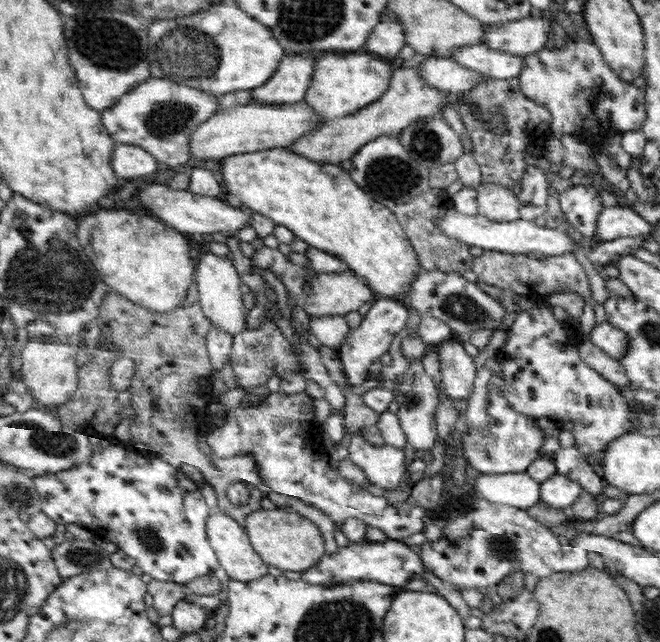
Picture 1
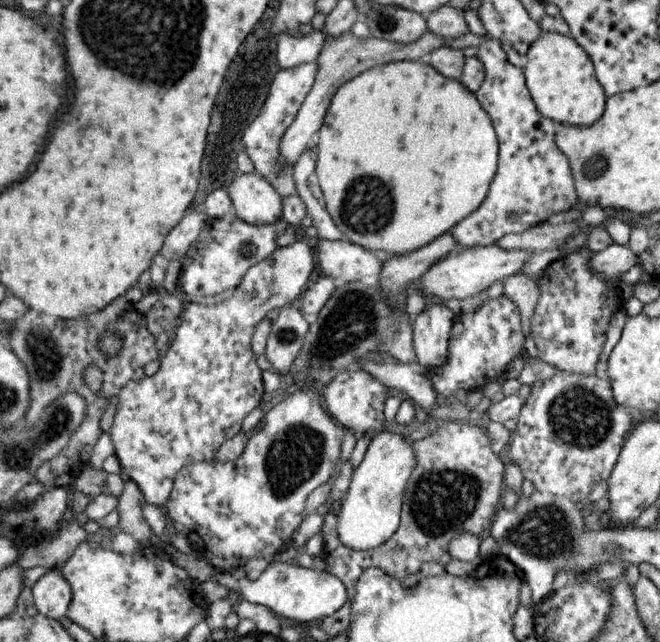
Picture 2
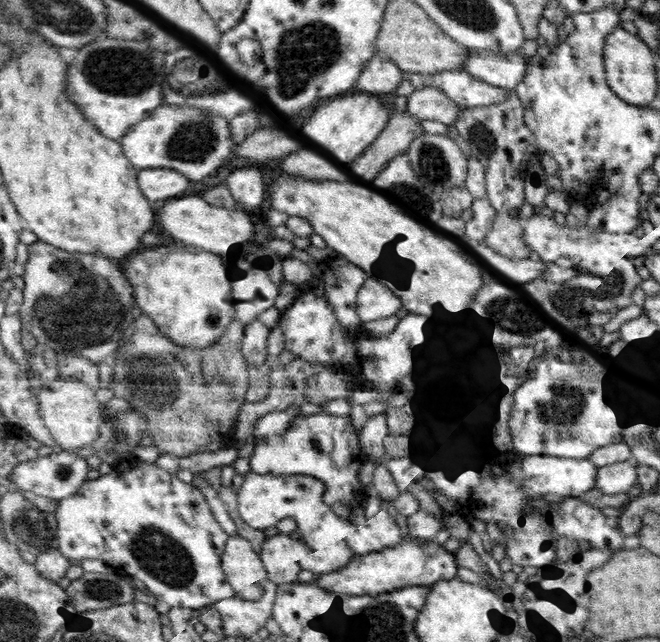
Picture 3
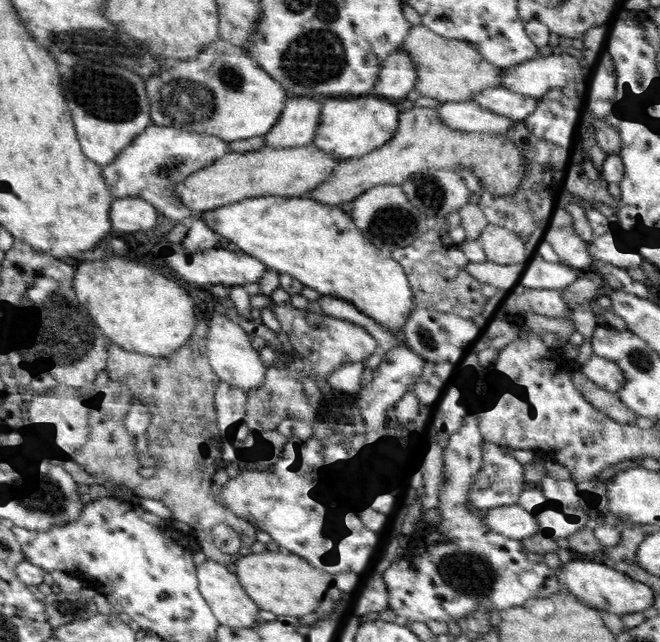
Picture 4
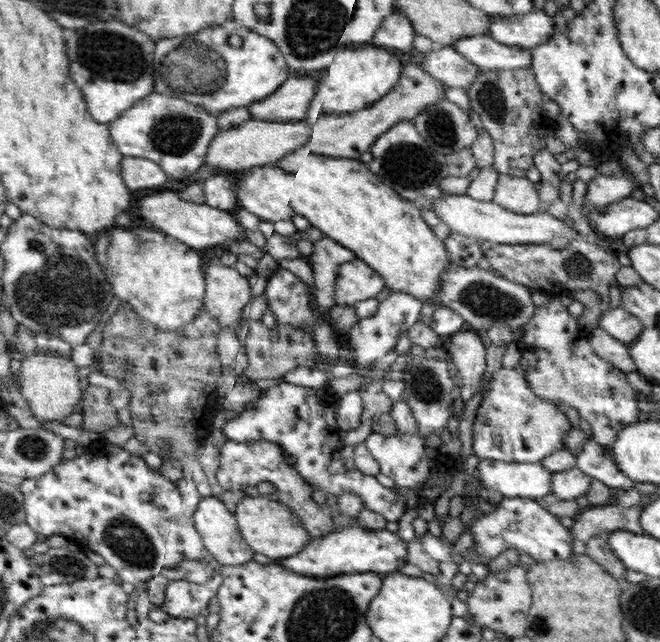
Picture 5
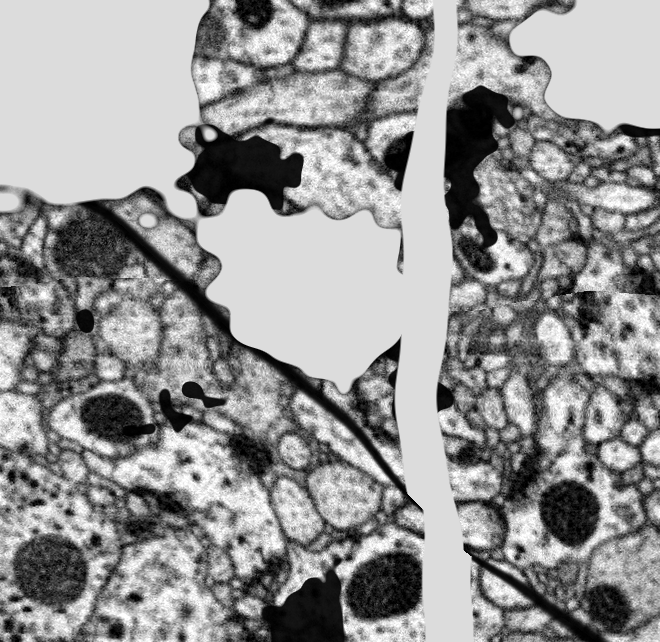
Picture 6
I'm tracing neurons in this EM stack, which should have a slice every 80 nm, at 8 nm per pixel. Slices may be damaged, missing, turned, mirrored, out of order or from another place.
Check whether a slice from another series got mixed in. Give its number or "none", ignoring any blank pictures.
2

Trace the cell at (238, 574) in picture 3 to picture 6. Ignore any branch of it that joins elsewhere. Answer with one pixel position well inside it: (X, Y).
(299, 517)

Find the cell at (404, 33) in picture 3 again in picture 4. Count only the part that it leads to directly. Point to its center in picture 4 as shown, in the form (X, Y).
(448, 69)

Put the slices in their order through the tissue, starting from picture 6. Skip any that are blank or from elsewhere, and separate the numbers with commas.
6, 4, 1, 5, 3

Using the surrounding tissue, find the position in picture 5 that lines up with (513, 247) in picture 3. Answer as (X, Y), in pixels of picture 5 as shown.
(518, 206)

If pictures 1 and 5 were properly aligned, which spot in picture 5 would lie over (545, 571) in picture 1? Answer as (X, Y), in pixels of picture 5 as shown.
(536, 558)

